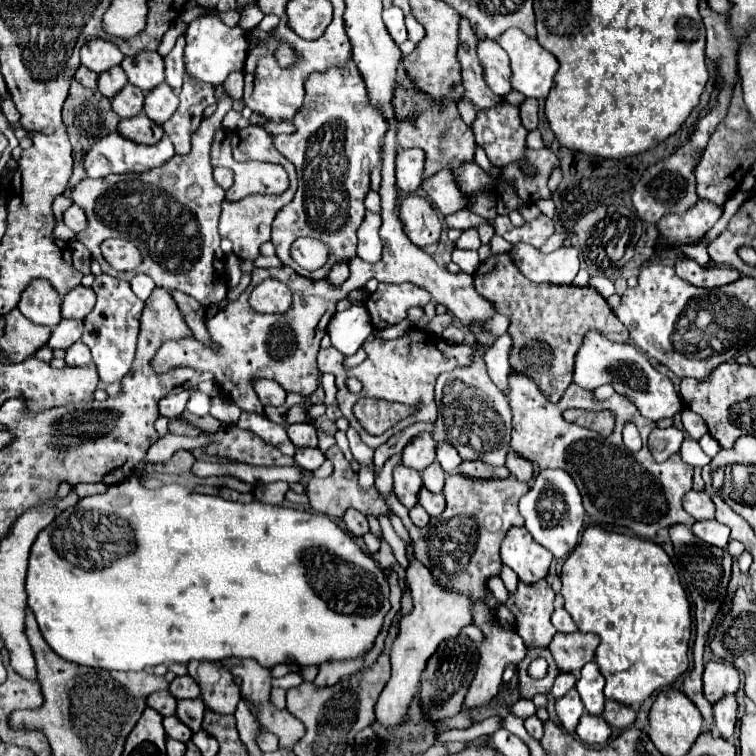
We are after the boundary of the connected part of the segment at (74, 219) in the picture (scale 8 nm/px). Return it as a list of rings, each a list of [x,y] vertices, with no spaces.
[[[78,205],[68,207],[68,209],[64,211],[64,215],[62,215],[62,221],[64,221],[64,225],[68,225],[74,233],[80,233],[80,231],[86,227],[86,215],[84,215],[84,211],[82,211]]]

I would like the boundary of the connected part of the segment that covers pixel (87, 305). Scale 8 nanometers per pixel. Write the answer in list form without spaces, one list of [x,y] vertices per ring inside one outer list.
[[[74,287],[68,295],[62,297],[62,317],[66,319],[84,319],[96,303],[96,295],[88,287]]]

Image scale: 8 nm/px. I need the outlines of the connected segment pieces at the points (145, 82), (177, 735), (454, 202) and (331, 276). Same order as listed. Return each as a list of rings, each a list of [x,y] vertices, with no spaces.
[[[140,51],[136,57],[126,57],[122,69],[128,75],[128,81],[140,87],[144,93],[152,91],[164,81],[164,65],[158,51]]]
[[[176,715],[164,717],[164,729],[166,729],[166,735],[168,735],[168,737],[178,739],[178,741],[184,741],[184,743],[192,737],[192,731],[190,731]]]
[[[444,169],[444,171],[436,173],[434,177],[430,177],[428,181],[424,181],[424,183],[422,183],[422,189],[430,195],[434,207],[436,207],[442,215],[456,213],[456,211],[464,209],[466,203],[468,203],[466,195],[462,195],[460,189],[456,187],[450,169]]]
[[[338,261],[338,263],[334,263],[334,267],[328,273],[328,281],[338,287],[344,283],[344,279],[348,279],[348,265],[346,261]]]

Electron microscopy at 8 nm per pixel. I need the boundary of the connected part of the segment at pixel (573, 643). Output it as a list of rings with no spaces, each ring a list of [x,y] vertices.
[[[556,633],[548,645],[560,671],[580,671],[588,661],[594,659],[598,637],[594,633]]]

